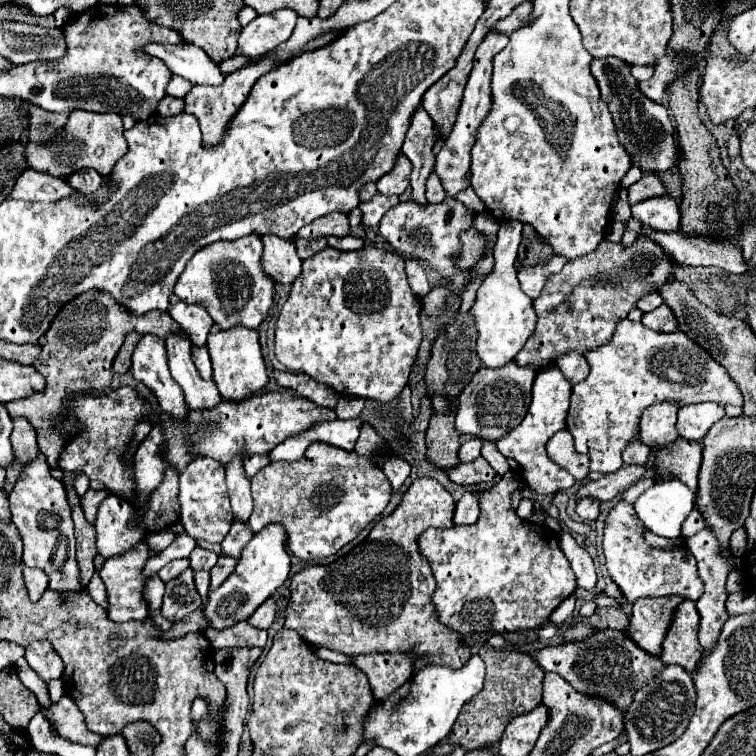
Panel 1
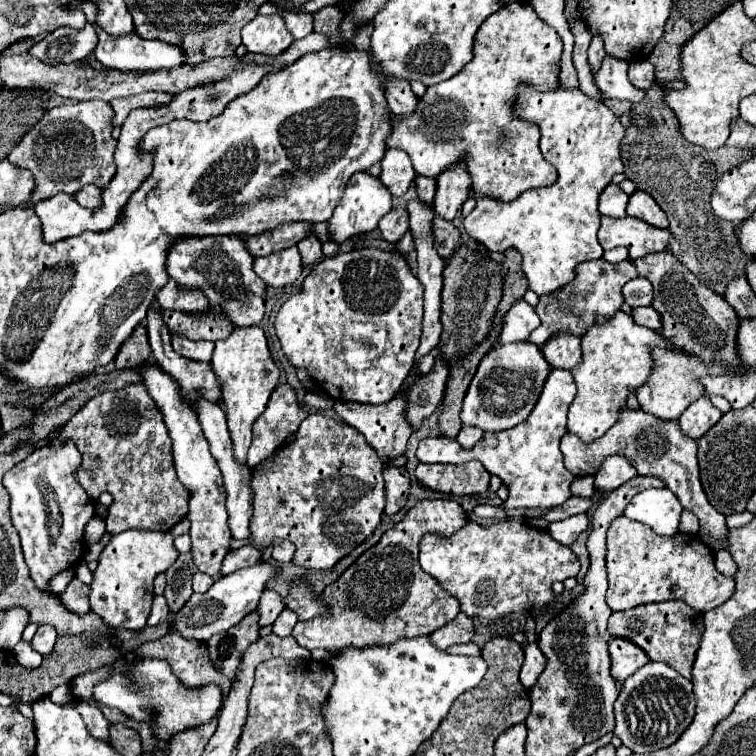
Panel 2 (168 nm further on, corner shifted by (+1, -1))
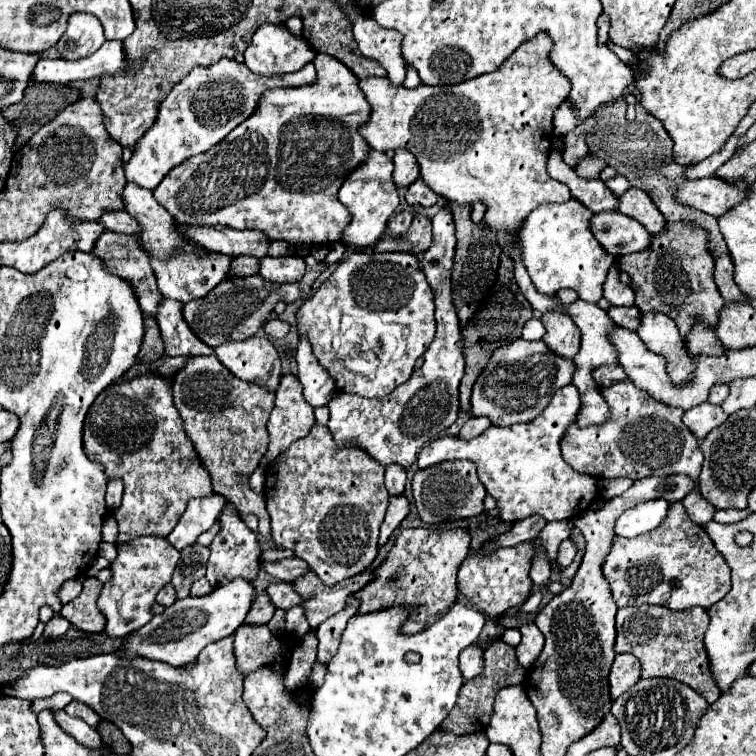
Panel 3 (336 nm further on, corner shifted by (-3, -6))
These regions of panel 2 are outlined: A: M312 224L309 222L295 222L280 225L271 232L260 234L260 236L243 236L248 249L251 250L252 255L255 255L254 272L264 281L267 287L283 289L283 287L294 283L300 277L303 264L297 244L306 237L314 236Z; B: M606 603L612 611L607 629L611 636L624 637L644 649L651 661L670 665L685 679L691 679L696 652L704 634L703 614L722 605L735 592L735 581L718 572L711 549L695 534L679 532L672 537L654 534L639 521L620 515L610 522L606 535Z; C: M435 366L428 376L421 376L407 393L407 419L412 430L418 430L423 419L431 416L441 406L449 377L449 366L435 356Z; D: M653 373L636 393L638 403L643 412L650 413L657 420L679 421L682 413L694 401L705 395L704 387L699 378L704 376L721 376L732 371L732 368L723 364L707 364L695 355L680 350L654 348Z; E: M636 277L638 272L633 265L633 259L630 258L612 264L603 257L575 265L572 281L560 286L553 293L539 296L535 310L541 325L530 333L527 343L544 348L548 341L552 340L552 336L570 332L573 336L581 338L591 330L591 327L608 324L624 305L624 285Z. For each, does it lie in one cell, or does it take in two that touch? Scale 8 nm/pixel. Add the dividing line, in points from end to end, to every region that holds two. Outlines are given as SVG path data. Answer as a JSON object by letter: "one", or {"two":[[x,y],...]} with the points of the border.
{"A":{"two":[[296,246],[287,246],[265,255],[255,256]]},"B":{"two":[[612,612],[646,602],[679,599],[703,613]]},"C":"one","D":"one","E":"one"}

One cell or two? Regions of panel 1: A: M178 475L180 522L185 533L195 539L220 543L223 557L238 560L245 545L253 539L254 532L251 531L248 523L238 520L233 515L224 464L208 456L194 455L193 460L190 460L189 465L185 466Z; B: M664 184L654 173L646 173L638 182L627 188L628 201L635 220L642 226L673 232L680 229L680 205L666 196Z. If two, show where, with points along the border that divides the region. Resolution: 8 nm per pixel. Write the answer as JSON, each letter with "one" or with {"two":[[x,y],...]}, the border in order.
{"A":{"two":[[234,517],[228,531],[220,542]]},"B":{"two":[[665,196],[656,195],[631,205]]}}

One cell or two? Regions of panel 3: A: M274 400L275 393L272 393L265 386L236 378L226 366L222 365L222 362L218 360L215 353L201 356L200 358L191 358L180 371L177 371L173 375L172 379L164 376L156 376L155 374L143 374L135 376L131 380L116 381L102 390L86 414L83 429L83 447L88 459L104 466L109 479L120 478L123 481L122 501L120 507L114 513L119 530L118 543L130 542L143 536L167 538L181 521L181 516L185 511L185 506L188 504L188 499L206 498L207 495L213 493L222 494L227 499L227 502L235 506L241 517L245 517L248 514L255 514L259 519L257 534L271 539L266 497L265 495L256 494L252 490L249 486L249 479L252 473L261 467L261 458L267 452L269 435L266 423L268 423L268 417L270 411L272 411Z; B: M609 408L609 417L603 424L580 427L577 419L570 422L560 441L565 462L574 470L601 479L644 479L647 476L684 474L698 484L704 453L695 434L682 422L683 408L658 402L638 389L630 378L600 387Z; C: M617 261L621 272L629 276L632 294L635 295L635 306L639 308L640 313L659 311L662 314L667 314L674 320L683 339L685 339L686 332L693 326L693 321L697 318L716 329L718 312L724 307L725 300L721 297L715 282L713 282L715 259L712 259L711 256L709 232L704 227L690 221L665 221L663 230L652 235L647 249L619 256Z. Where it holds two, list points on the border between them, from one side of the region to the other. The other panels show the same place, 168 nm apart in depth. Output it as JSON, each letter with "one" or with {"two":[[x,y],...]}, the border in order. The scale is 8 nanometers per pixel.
{"A":{"two":[[171,379],[173,405],[183,422],[185,433],[193,449],[207,472],[213,492]]},"B":"one","C":"one"}

